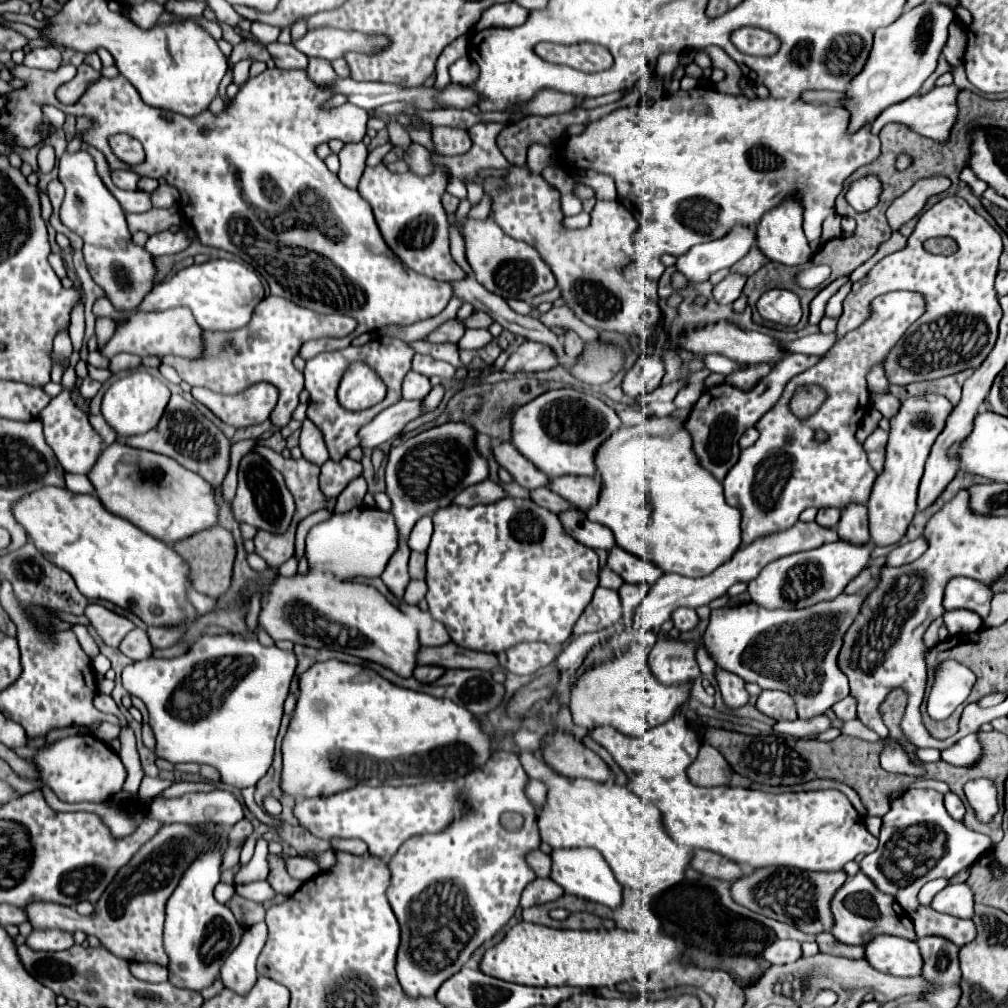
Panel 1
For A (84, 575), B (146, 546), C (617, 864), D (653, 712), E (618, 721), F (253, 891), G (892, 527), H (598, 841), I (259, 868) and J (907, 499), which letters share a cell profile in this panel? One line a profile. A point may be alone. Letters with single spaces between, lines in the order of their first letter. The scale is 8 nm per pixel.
A B
C H
D E
F
G J
I

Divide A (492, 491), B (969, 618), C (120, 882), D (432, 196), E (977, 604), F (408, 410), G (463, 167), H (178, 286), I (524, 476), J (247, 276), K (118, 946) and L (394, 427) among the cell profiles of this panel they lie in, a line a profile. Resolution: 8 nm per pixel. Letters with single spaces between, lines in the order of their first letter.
A
B
C K
D
E
F L
G
H J
I

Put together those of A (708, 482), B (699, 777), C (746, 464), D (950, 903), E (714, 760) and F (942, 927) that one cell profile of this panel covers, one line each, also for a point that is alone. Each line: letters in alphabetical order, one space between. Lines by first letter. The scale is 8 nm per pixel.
A
B E
C
D
F

